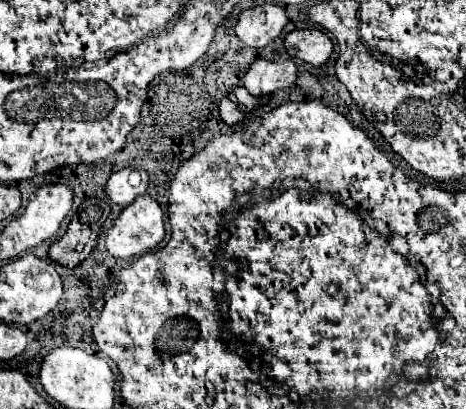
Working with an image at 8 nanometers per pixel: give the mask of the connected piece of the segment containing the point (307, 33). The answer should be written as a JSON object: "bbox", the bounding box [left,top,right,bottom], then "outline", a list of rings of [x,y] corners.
{"bbox":[284,29,334,67],"outline":[[[294,29],[284,37],[286,53],[292,59],[302,59],[314,67],[320,67],[328,61],[334,45],[318,29]]]}

